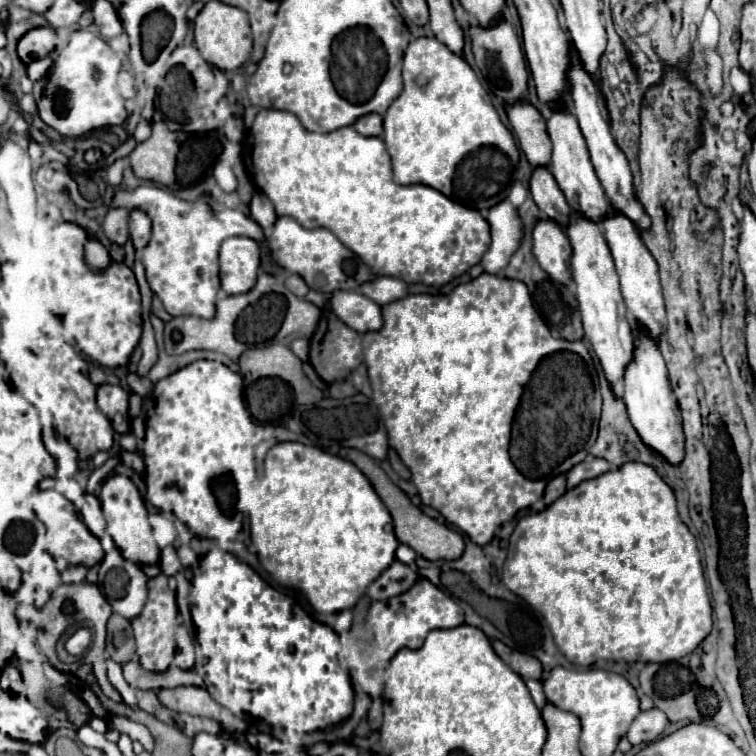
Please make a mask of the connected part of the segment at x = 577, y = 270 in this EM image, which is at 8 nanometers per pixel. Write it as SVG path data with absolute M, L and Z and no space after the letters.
M573 214L571 226L565 228L567 238L573 248L571 264L573 264L573 282L575 282L575 292L577 292L577 302L581 308L583 316L583 328L585 334L603 366L605 378L613 390L619 390L619 382L625 376L625 368L629 360L633 360L633 350L637 348L635 342L635 332L631 328L629 316L627 316L627 306L621 296L619 288L619 276L615 272L615 264L609 252L609 246L605 244L605 238L599 230L599 226L581 214Z

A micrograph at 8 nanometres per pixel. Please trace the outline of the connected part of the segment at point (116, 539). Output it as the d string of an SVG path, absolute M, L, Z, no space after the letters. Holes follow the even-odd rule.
M115 474L115 476L107 478L103 488L101 488L99 500L95 496L87 496L87 504L81 506L83 514L97 514L95 516L97 522L101 522L101 508L103 508L106 525L101 526L103 534L95 537L100 542L102 539L112 539L114 546L121 550L123 558L127 558L127 560L131 560L131 562L135 562L139 566L157 564L159 562L159 548L157 548L157 544L153 540L153 532L151 532L151 526L149 526L149 520L147 520L147 508L145 508L141 496L139 496L135 484L131 482L131 478L121 476L121 474ZM99 500L101 500L101 504L99 504Z

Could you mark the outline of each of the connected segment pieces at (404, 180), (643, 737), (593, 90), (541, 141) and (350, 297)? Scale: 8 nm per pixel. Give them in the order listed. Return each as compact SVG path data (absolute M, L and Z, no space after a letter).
M417 38L409 44L407 52L405 52L405 58L403 58L403 92L401 96L389 106L389 110L385 112L385 130L383 130L383 140L385 140L385 146L389 142L389 156L391 156L391 164L393 164L393 180L397 184L425 184L425 186L431 186L435 190L439 190L441 194L445 194L447 198L451 198L453 202L457 204L463 204L467 208L473 208L473 210L479 210L483 216L487 216L489 208L503 202L507 196L509 196L509 188L513 184L513 174L515 174L515 168L517 168L517 160L519 160L519 148L515 144L515 138L513 134L505 128L505 124L501 122L497 110L493 108L493 102L491 102L491 96L487 94L487 90L481 86L481 82L477 80L475 72L471 70L471 66L459 56L459 54L453 54L445 44L441 44L437 38Z
M651 708L647 712L641 712L629 732L627 732L627 740L635 746L635 744L641 744L641 742L653 742L661 736L661 732L665 730L667 726L667 716L659 710L659 708Z
M579 62L571 64L571 70L569 70L569 88L571 88L569 100L571 100L573 114L575 114L575 118L579 122L579 128L583 132L585 140L587 140L591 162L595 166L595 172L597 172L597 176L601 180L601 186L603 186L603 190L607 194L607 200L609 200L611 208L615 212L627 216L635 224L637 230L641 230L641 232L649 230L649 216L645 216L645 208L641 208L641 202L637 200L635 190L633 190L633 176L631 176L631 170L629 170L629 162L627 162L625 154L617 148L607 118L603 118L599 88L593 82L593 78L583 70L583 66Z
M517 102L511 108L507 108L507 116L529 164L549 166L553 144L549 140L545 120L537 112L537 108L531 106L529 102Z
M353 290L333 292L329 306L349 328L361 334L379 330L383 326L381 306L359 292Z

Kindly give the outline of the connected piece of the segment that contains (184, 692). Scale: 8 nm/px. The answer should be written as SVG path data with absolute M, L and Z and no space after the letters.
M179 686L171 690L159 690L157 696L163 706L175 712L187 712L191 716L205 716L205 718L221 720L221 706L203 688Z

